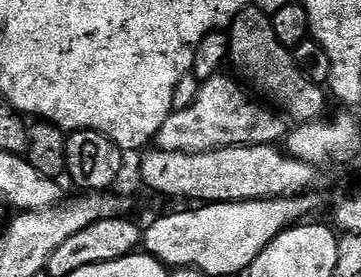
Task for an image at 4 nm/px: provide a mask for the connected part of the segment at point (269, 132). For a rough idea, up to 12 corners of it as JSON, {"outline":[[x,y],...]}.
{"outline":[[237,79],[205,81],[160,126],[163,152],[277,145],[287,117]]}

